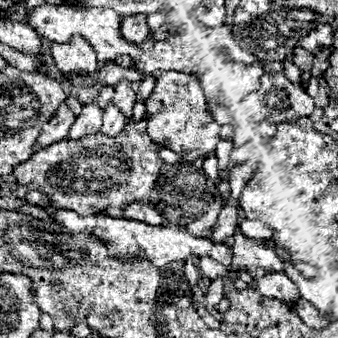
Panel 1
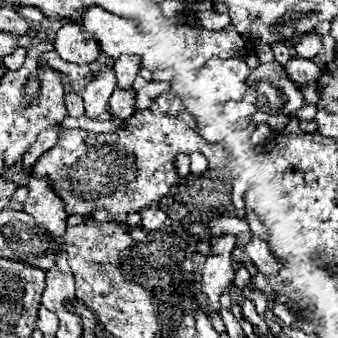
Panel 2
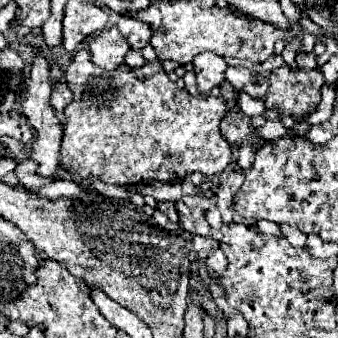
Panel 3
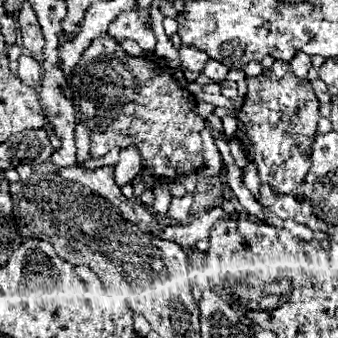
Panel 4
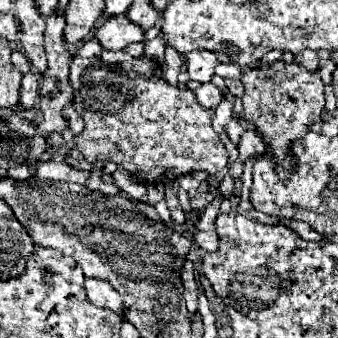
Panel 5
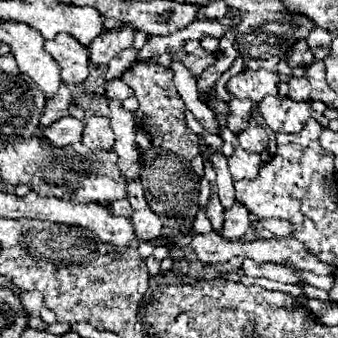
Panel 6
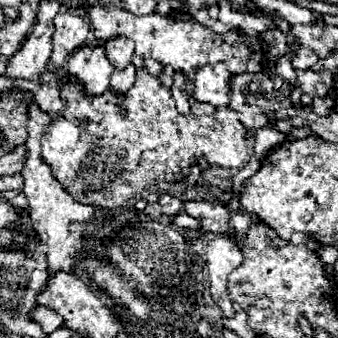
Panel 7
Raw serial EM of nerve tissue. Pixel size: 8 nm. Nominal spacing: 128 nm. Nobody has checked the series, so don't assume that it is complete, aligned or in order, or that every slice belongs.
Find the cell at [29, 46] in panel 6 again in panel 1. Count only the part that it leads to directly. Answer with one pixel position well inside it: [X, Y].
[21, 37]

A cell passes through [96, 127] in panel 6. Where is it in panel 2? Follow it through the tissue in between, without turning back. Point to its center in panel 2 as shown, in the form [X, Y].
[122, 103]

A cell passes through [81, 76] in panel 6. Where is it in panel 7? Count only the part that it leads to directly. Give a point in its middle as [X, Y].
[71, 31]

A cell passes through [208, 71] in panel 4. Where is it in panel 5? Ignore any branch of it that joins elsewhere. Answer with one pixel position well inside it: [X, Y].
[223, 70]

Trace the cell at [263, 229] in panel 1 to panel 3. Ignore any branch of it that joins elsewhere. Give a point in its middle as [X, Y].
[193, 221]

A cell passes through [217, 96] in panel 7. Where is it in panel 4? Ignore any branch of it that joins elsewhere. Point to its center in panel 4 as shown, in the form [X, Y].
[193, 60]

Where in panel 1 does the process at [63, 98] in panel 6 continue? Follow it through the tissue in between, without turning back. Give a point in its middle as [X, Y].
[60, 125]

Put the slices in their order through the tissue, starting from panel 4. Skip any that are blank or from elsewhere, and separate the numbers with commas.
4, 5, 3, 7, 2, 1, 6

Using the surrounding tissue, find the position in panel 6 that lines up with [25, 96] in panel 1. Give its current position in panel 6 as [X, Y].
[17, 86]

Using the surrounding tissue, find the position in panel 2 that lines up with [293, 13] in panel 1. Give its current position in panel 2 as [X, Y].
[292, 13]

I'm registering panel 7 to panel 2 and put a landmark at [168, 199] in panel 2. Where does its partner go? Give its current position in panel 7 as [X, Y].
[173, 187]

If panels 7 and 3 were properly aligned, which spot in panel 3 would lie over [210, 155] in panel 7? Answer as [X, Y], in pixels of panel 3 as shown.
[203, 161]

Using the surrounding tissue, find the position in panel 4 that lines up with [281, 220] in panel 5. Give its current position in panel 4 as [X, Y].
[275, 223]

